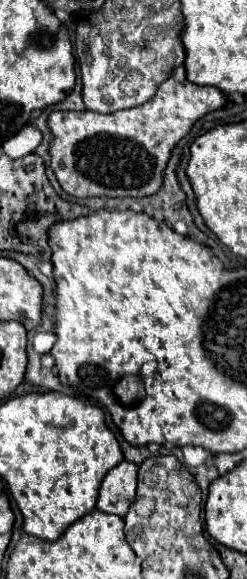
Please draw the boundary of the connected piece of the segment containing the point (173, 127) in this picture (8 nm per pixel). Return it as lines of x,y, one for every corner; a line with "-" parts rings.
177,68
175,74
159,86
151,102
137,108
115,114
91,110
53,112
49,116
49,128
53,132
53,144
49,148
51,168
61,188
77,198
143,198
157,194
163,186
165,168
175,144
189,134
199,118
225,104
227,98
223,92
213,86
191,84
183,68

